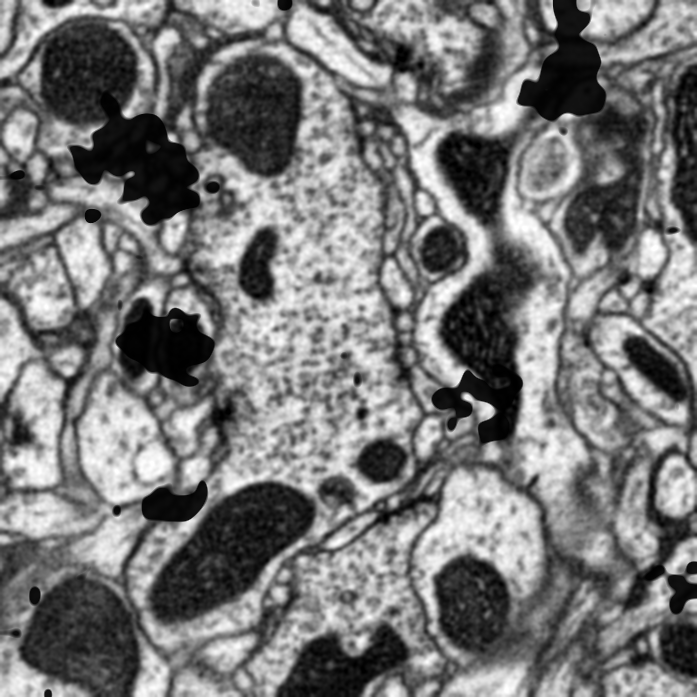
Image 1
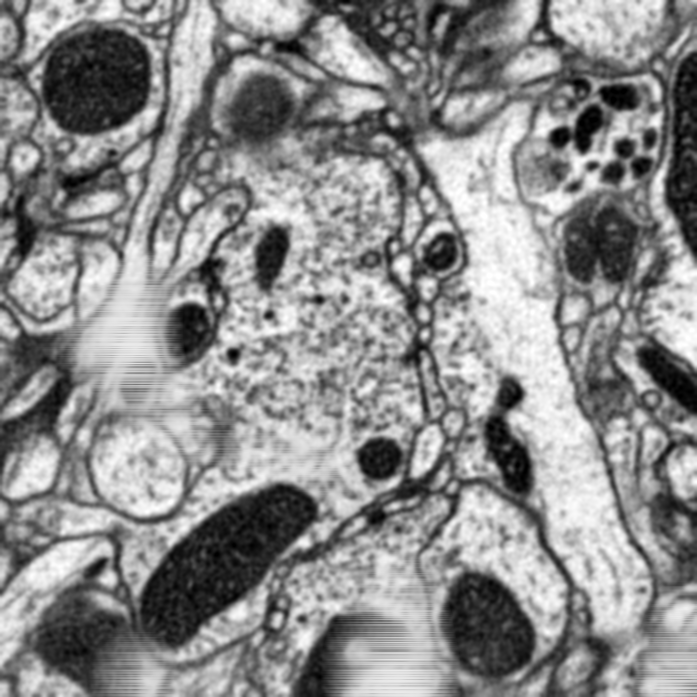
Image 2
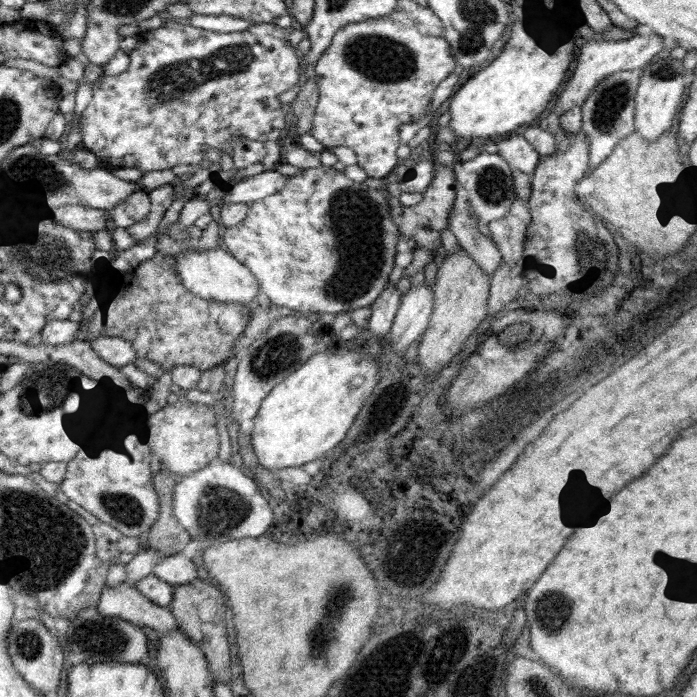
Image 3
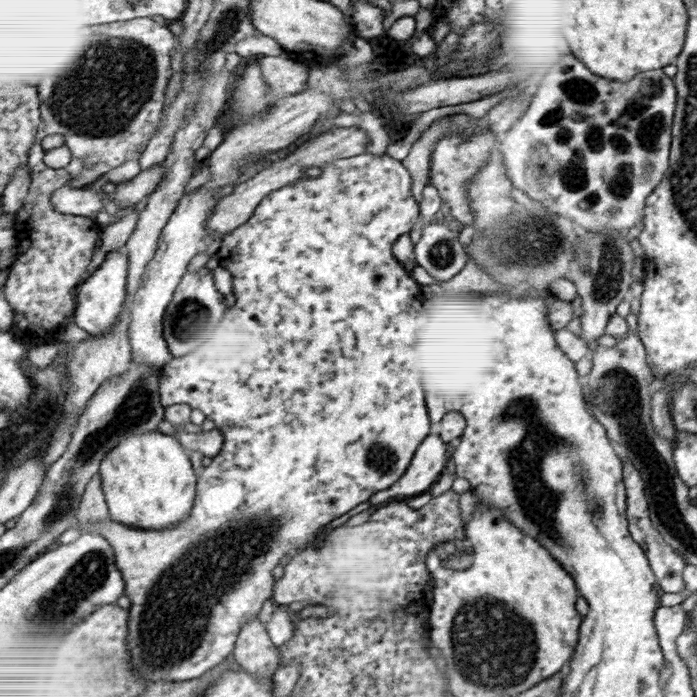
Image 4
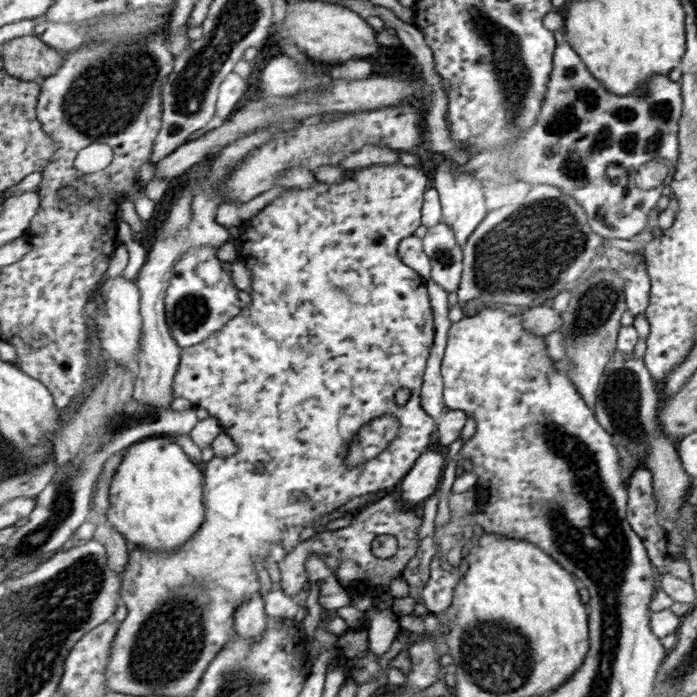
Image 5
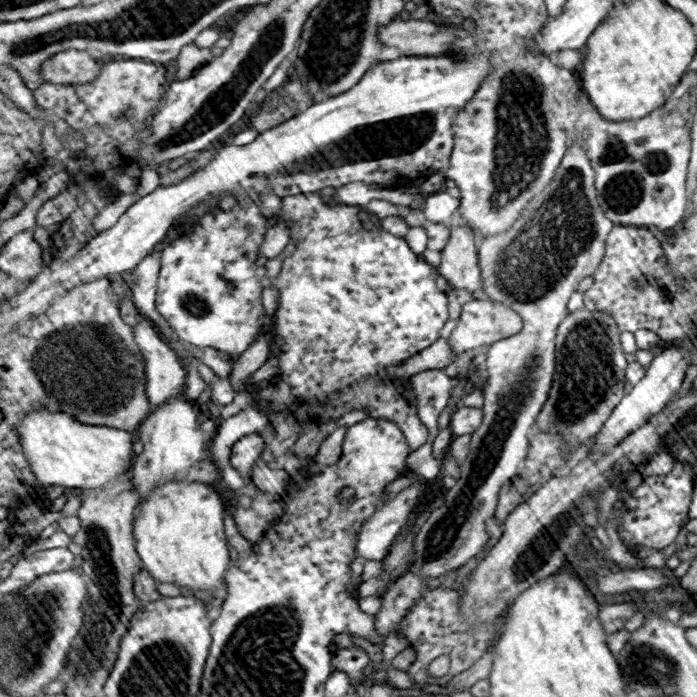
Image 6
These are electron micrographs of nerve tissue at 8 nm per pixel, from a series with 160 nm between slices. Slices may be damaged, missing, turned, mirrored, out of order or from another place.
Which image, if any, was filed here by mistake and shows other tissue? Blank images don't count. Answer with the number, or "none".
3

